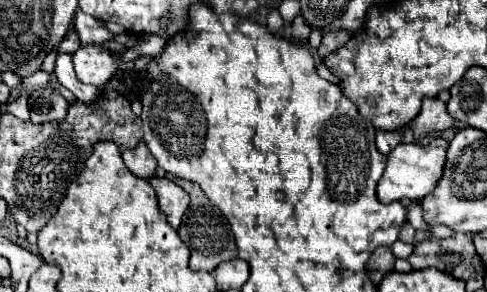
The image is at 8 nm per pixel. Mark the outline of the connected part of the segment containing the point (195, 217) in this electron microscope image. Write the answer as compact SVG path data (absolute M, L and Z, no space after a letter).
M179 179L177 185L181 189L185 189L191 195L191 205L185 211L185 219L179 227L179 237L183 239L183 243L191 249L191 259L189 259L189 267L193 271L213 271L219 263L223 261L231 261L237 257L237 245L235 245L235 237L231 231L231 225L227 221L227 217L223 217L223 213L205 197L205 193L201 191L199 185L193 185L185 179Z

